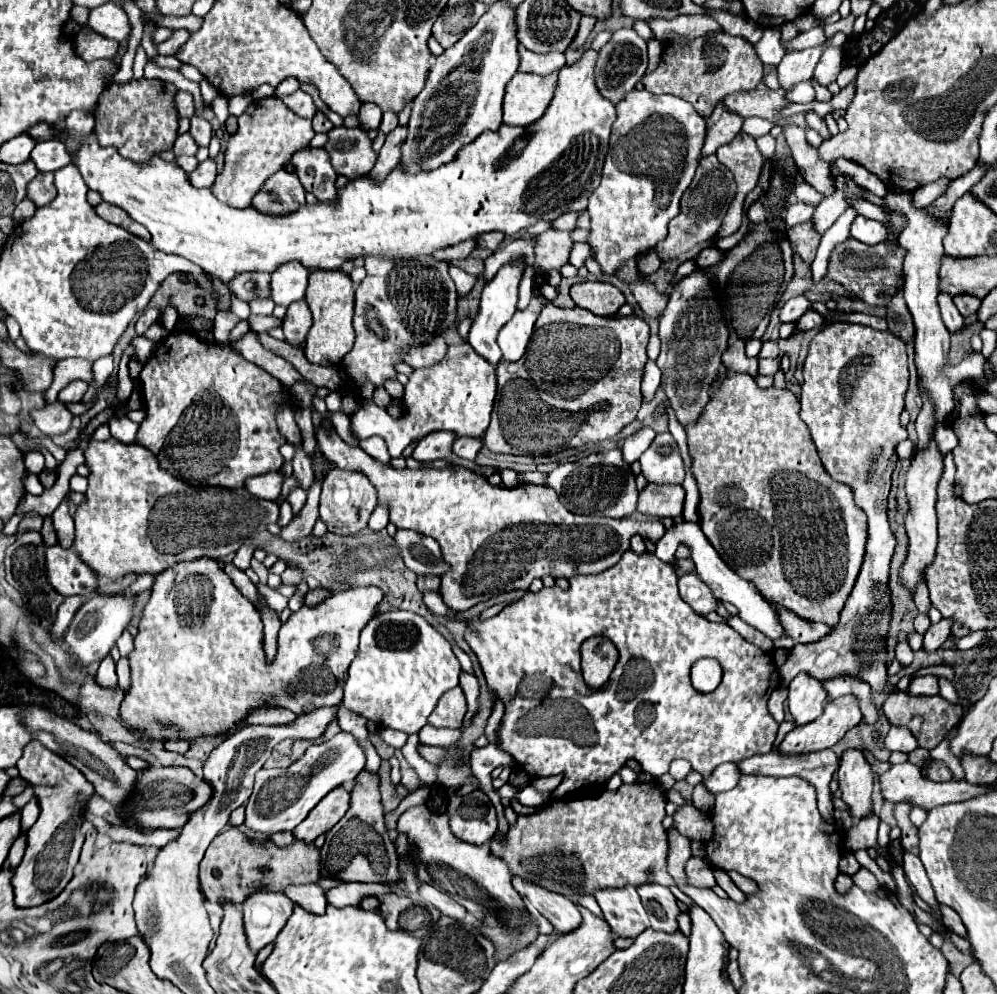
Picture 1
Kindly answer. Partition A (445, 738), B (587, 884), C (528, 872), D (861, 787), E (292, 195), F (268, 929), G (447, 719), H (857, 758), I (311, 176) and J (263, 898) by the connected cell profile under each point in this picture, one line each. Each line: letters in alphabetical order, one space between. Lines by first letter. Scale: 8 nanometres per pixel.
A
B C
D H
E
F J
G
I

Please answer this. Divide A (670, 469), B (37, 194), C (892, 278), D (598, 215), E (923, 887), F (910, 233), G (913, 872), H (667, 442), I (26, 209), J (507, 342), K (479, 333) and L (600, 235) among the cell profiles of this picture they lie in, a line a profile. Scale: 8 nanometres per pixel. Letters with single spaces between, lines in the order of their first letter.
A H
B
C
D L
E G
F
I
J
K

